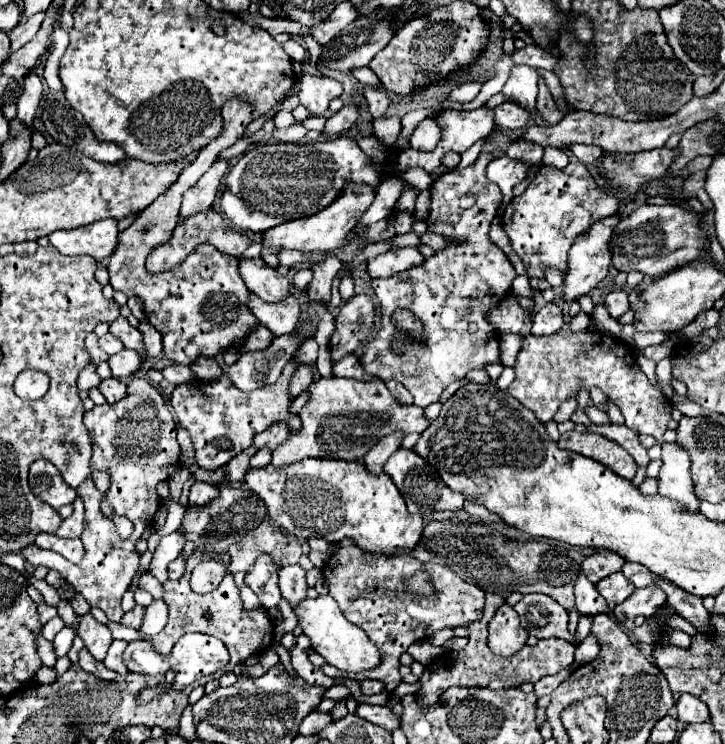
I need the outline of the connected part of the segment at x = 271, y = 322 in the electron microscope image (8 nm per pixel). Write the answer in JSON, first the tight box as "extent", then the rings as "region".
{"extent":[249,294,301,336],"region":[[[251,294],[249,310],[275,336],[297,332],[299,322],[301,322],[301,306],[293,294],[289,298],[285,298],[285,302],[279,302],[279,304],[267,304],[259,296]]]}

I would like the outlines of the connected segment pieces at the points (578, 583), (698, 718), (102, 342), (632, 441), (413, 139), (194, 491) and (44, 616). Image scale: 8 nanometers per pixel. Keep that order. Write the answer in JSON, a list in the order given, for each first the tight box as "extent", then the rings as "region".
[{"extent":[575,574,610,614],"region":[[[583,574],[577,576],[575,580],[575,602],[577,602],[577,612],[579,614],[599,614],[599,612],[610,613],[610,609],[605,606],[605,600],[601,600],[601,596],[597,594],[595,584],[587,582]]]},{"extent":[675,694,709,724],"region":[[[681,694],[677,704],[675,704],[675,710],[677,710],[677,718],[683,724],[697,724],[697,722],[703,722],[703,720],[709,720],[707,706],[691,694]]]},{"extent":[99,332,123,354],"region":[[[111,332],[105,334],[103,338],[99,338],[99,346],[101,346],[101,350],[107,352],[107,354],[117,354],[117,352],[123,350],[123,342],[121,342],[119,338],[115,338]]]},{"extent":[587,424,649,466],"region":[[[591,424],[587,428],[589,432],[593,434],[601,434],[613,442],[617,442],[621,448],[625,448],[633,460],[637,462],[637,466],[647,466],[649,464],[649,456],[647,456],[647,450],[639,444],[639,438],[635,432],[631,432],[627,426],[621,426],[621,424],[605,424],[605,426],[597,426],[597,424]]]},{"extent":[409,118,441,150],"region":[[[425,118],[415,132],[409,136],[409,144],[417,150],[433,150],[441,138],[441,130],[437,128],[433,118]]]},{"extent":[189,482,219,506],"region":[[[195,482],[189,488],[189,504],[191,506],[203,506],[209,504],[211,500],[215,500],[219,496],[219,488],[205,484],[205,482]]]},{"extent":[37,602,57,626],"region":[[[41,602],[39,606],[37,606],[37,612],[39,612],[39,622],[45,626],[51,618],[55,618],[57,616],[57,610],[53,608],[53,606],[49,606],[49,604],[45,604],[45,602]]]}]

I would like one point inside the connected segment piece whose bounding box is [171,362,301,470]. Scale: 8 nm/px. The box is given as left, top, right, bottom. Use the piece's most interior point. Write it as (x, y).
(222, 420)

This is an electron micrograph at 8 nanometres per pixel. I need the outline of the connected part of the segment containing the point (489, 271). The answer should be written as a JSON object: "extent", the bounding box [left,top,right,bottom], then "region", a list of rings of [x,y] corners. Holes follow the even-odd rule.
{"extent":[359,148,517,408],"region":[[[485,148],[471,166],[449,170],[431,184],[429,230],[451,238],[465,238],[467,242],[435,252],[417,268],[371,282],[381,306],[381,328],[377,336],[367,342],[363,354],[359,354],[359,362],[373,378],[401,382],[409,388],[415,404],[421,408],[439,402],[441,392],[451,382],[463,380],[469,370],[483,368],[487,362],[499,362],[499,336],[489,326],[487,312],[507,296],[517,272],[509,258],[487,238],[489,226],[497,216],[503,198],[499,186],[491,184],[485,176],[487,164],[495,158],[495,152],[487,152]],[[397,308],[411,310],[423,322],[423,342],[395,338],[391,316]],[[389,340],[395,340],[391,342],[391,350],[397,356],[389,356]]]}

